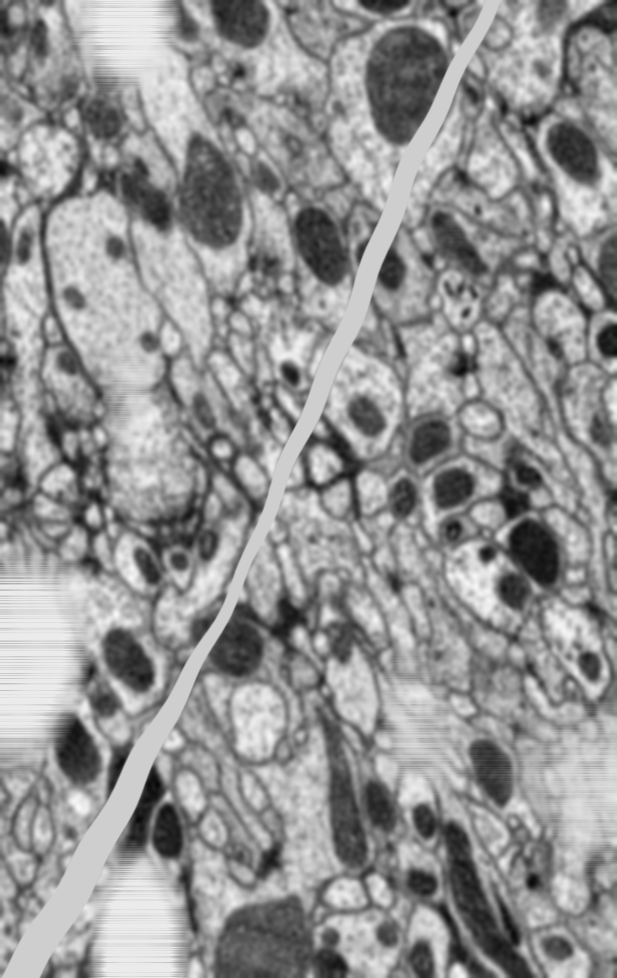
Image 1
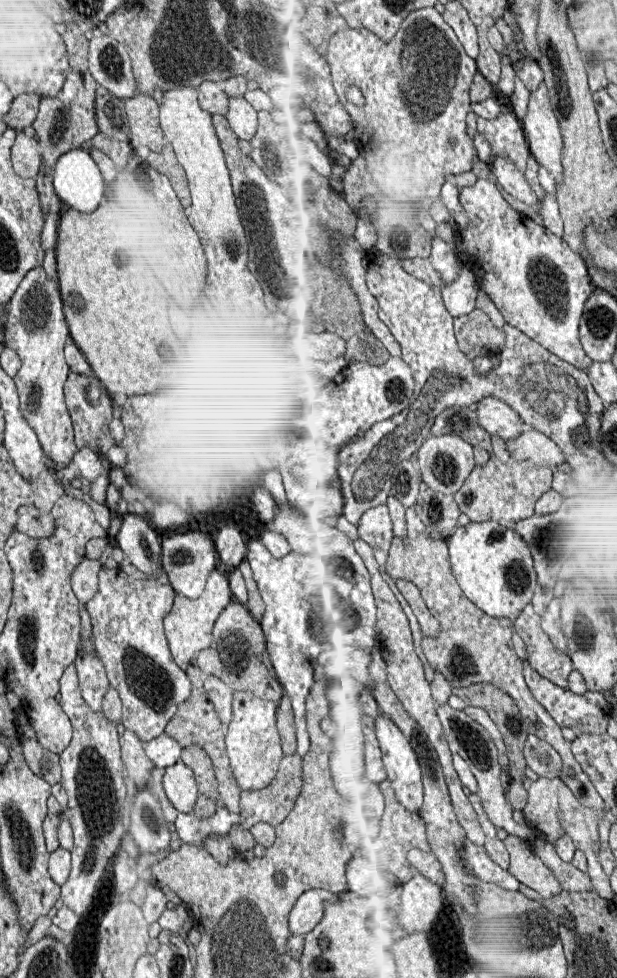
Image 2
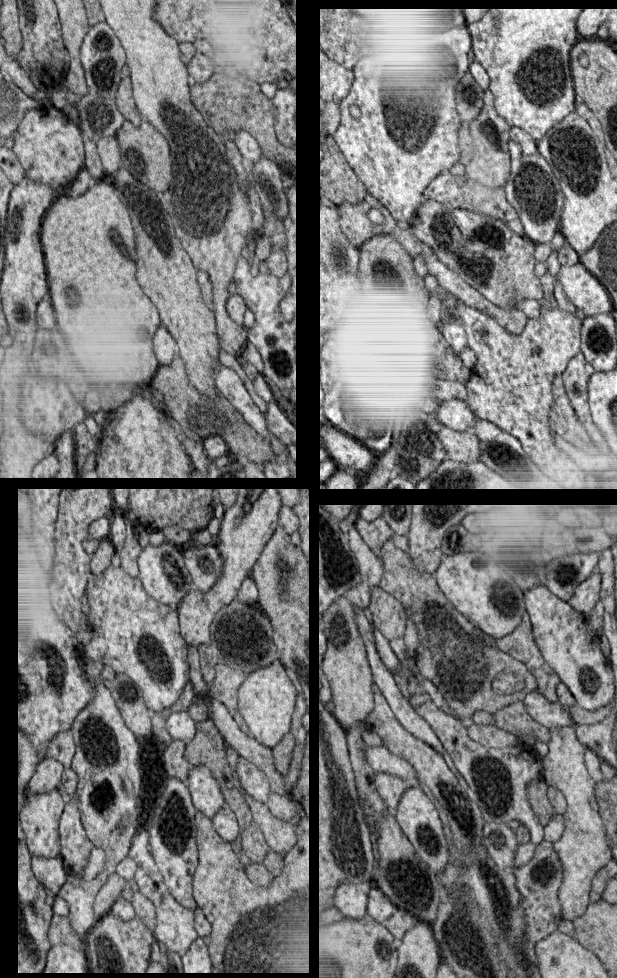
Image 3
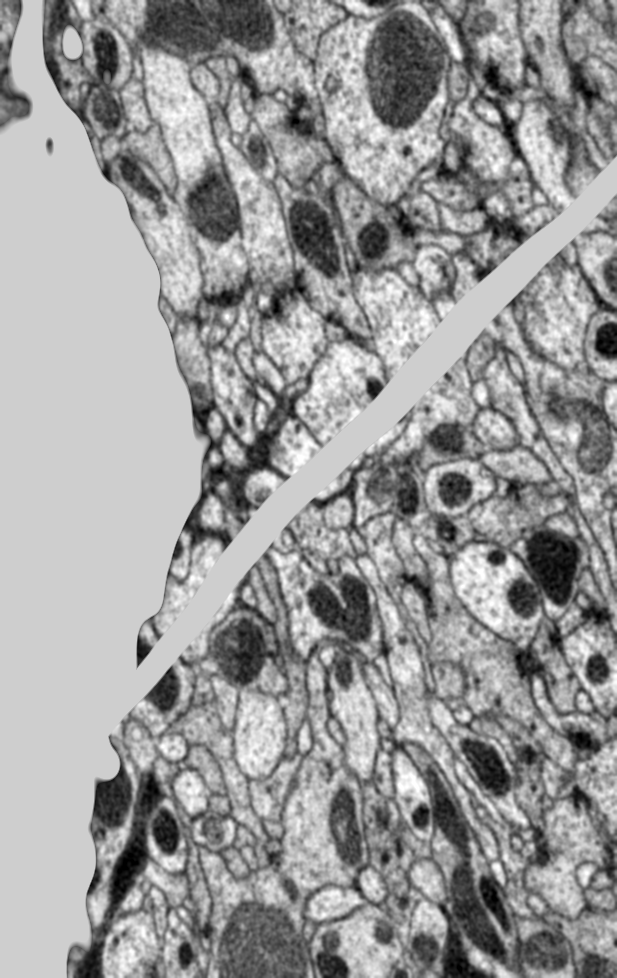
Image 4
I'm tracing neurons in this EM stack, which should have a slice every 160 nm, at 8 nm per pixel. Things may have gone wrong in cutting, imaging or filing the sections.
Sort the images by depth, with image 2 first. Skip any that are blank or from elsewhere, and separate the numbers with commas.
2, 4, 1, 3

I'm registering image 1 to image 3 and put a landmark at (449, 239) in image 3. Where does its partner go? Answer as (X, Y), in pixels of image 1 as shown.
(448, 236)

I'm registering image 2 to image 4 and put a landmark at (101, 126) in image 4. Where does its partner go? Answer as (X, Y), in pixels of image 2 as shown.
(110, 143)

